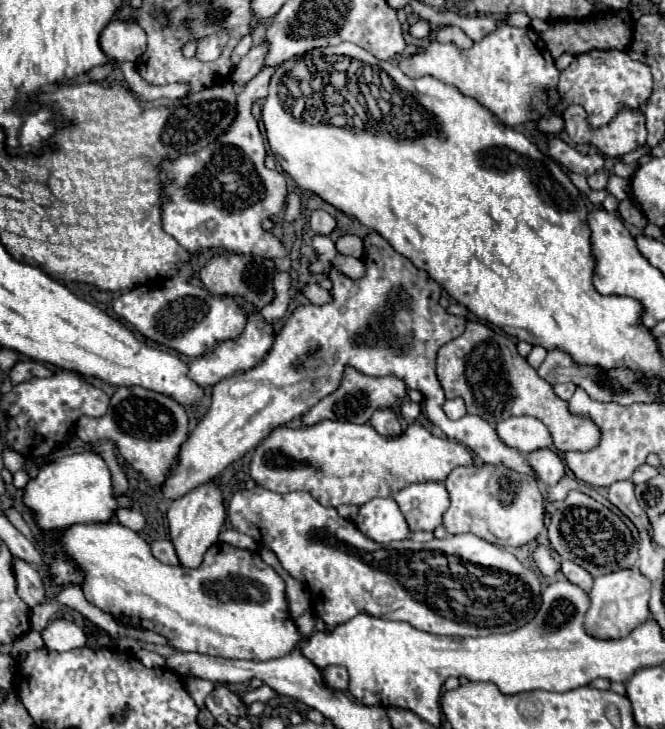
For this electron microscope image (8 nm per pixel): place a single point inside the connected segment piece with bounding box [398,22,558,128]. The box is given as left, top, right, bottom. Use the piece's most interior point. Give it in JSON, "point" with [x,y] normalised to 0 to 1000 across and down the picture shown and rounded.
{"point":[764,99]}

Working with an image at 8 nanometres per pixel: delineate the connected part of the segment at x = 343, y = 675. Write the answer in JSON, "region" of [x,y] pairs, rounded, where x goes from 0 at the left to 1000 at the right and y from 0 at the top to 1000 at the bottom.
{"region":[[[490,914],[484,919],[484,925],[487,925],[487,933],[490,933],[490,938],[496,944],[502,944],[502,947],[523,947],[526,930],[523,930],[523,919],[517,919],[514,914]]]}

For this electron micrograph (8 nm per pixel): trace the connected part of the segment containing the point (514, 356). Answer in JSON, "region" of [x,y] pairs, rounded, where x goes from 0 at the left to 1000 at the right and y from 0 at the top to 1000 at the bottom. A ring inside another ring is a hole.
{"region":[[[704,442],[698,458],[659,480],[656,513],[674,549],[695,546],[704,568],[722,571],[740,584],[767,571],[803,571],[824,584],[842,620],[878,620],[902,606],[902,587],[887,573],[860,568],[854,551],[836,546],[830,527],[818,524],[791,491],[779,486],[776,469],[725,442]]]}

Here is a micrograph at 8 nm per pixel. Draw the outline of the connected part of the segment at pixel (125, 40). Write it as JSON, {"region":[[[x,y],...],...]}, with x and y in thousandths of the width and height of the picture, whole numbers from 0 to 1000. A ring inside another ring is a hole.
{"region":[[[168,27],[150,49],[150,63],[174,85],[208,85],[220,69],[220,47],[205,30]]]}

